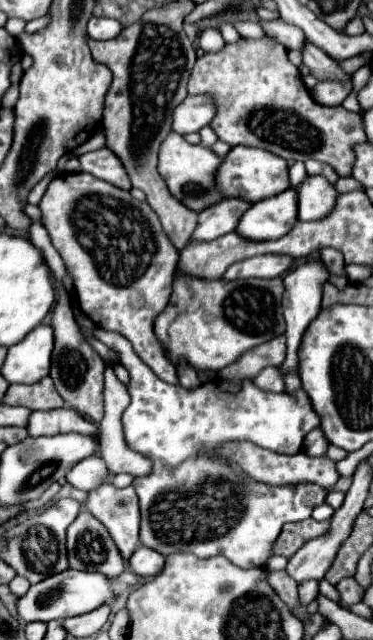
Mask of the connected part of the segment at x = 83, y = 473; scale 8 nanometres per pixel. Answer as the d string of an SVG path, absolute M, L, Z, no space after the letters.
M88 457L80 461L72 471L66 475L66 481L82 491L92 491L106 481L108 467L100 457Z

